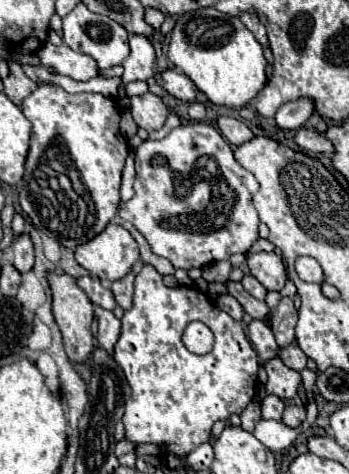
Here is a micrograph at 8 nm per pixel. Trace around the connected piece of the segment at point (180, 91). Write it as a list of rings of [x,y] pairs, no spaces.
[[[162,70],[160,72],[160,84],[164,90],[168,90],[174,98],[180,98],[180,100],[188,100],[192,102],[196,98],[196,92],[194,92],[194,84],[188,76],[184,74],[178,74],[174,70]]]

